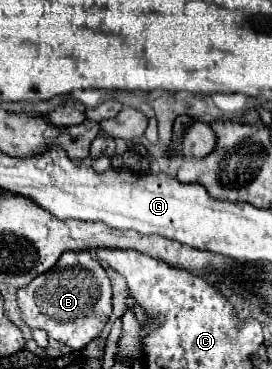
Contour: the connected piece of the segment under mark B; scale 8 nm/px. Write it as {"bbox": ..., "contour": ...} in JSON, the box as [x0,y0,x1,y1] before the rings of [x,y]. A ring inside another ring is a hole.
{"bbox":[18,252,112,350],"contour":[[[64,252],[56,264],[56,270],[48,270],[40,276],[36,276],[28,286],[18,290],[18,306],[22,310],[22,318],[30,328],[42,328],[48,332],[50,338],[80,350],[84,348],[88,342],[92,342],[102,326],[104,326],[104,318],[110,316],[110,300],[112,300],[112,288],[110,288],[110,280],[104,272],[104,268],[98,264],[98,260],[90,254],[90,252]]]}

